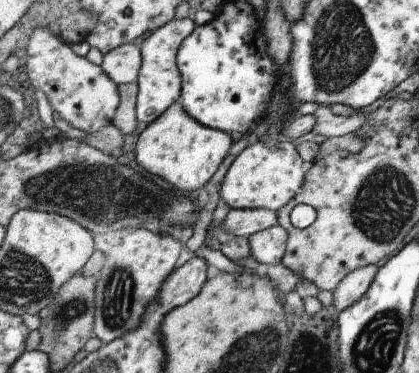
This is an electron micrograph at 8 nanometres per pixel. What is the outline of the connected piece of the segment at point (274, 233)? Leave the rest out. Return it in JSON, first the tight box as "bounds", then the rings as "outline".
{"bounds":[246,224,286,264],"outline":[[[277,224],[251,234],[249,238],[246,238],[249,255],[257,262],[273,264],[273,262],[277,262],[282,257],[286,238],[285,229]]]}

